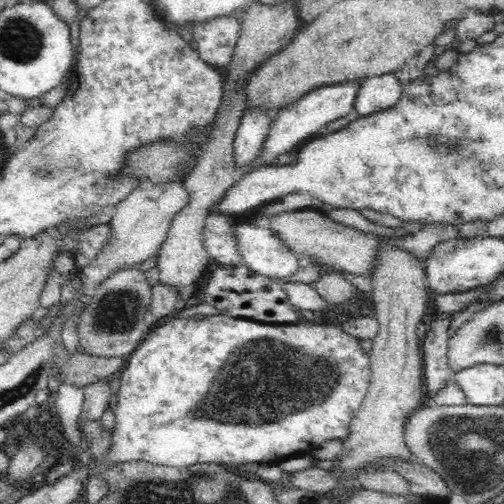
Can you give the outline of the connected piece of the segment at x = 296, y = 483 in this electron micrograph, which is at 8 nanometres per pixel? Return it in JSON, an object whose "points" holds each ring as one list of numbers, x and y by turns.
{"points":[[316,466,290,473,276,484,272,484,274,492,280,493,286,489,302,489,312,492,328,493,336,484,334,476]]}

